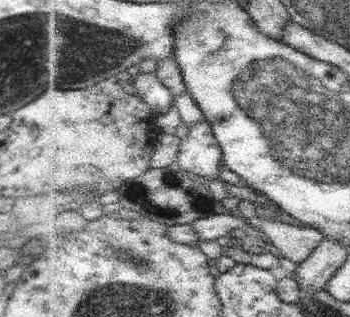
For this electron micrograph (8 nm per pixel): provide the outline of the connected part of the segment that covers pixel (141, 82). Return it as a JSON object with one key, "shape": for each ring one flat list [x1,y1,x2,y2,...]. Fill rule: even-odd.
{"shape":[[140,73,135,76,136,85,140,90,141,96,147,104,150,104,156,114,167,114,176,104,176,95,165,86,157,73,147,74]]}

